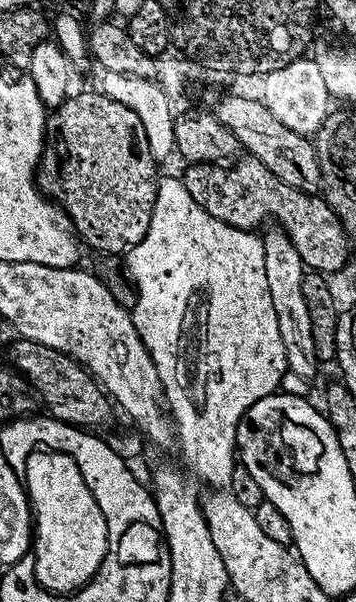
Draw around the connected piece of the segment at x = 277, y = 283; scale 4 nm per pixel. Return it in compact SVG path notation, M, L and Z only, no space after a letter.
M278 226L264 229L260 240L264 251L265 276L268 279L269 294L276 311L277 324L280 327L281 342L284 343L288 371L305 379L314 379L319 367L316 350L313 345L313 332L310 325L309 310L306 309L303 292L303 277L306 267L299 252L295 249L286 232Z

